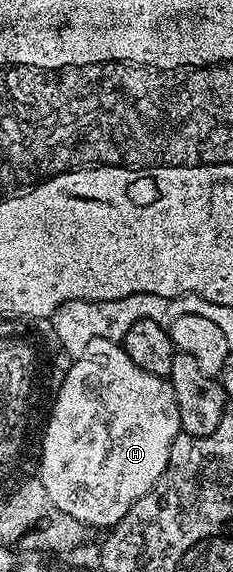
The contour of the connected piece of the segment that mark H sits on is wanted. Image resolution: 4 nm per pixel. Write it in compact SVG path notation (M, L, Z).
M94 338L82 354L87 357L87 390L71 390L71 412L63 414L55 410L43 454L39 456L37 476L45 484L45 492L49 492L49 500L61 512L73 516L73 520L81 520L88 528L110 528L127 515L129 508L165 472L169 448L181 432L177 400L170 381L137 368L119 342Z

